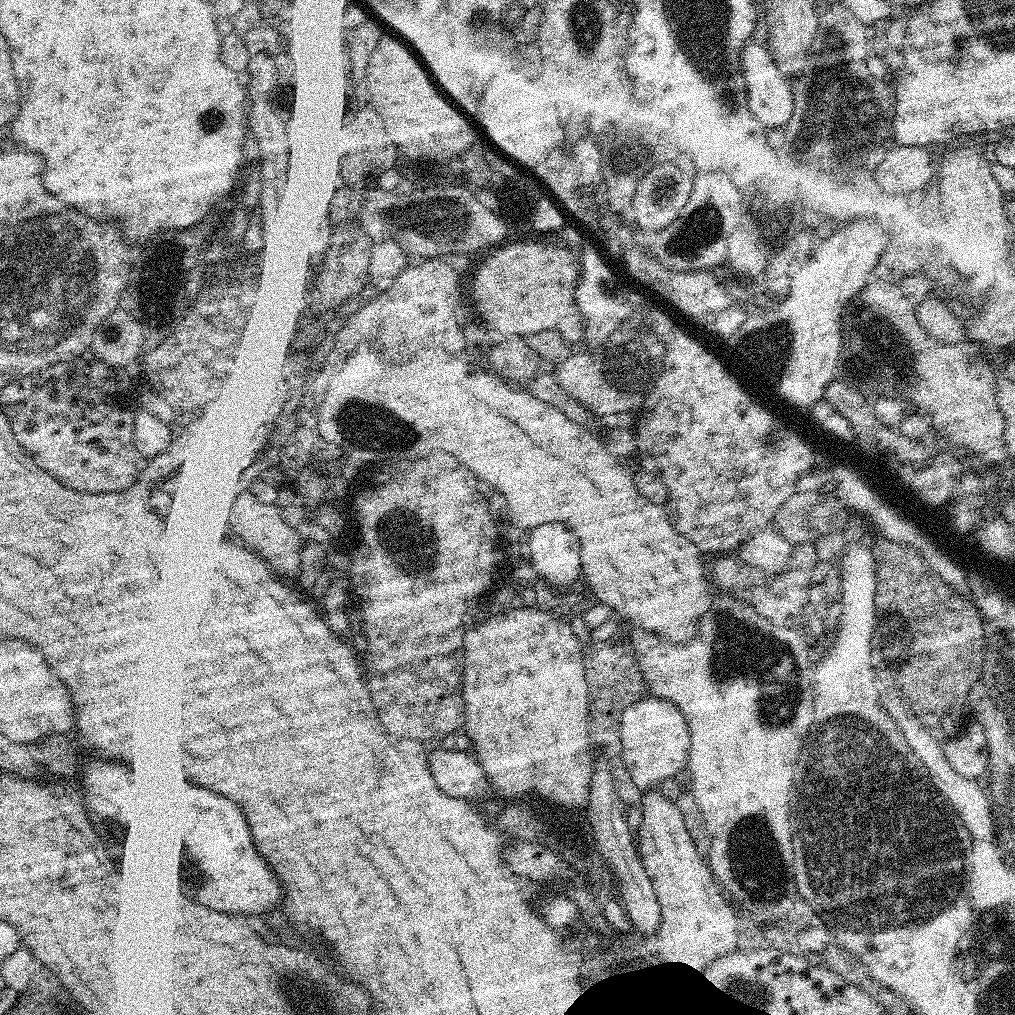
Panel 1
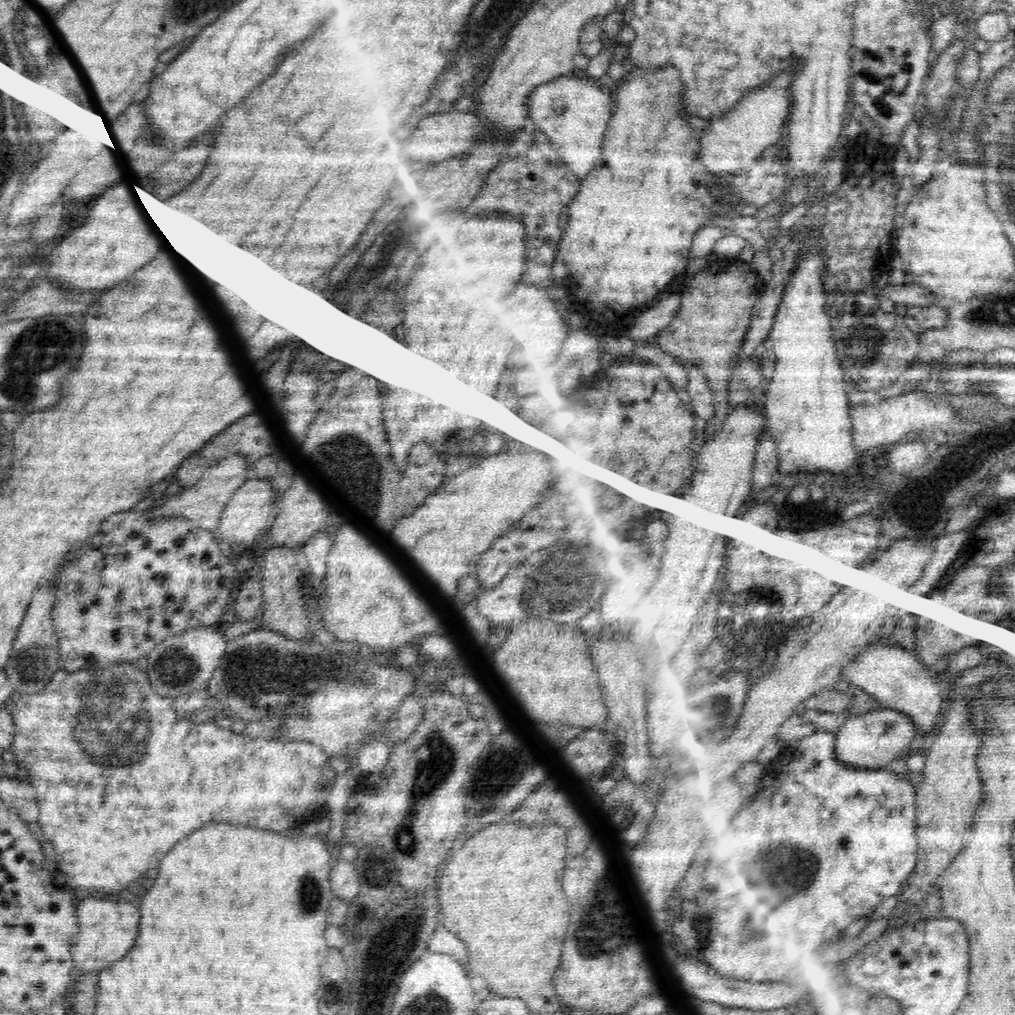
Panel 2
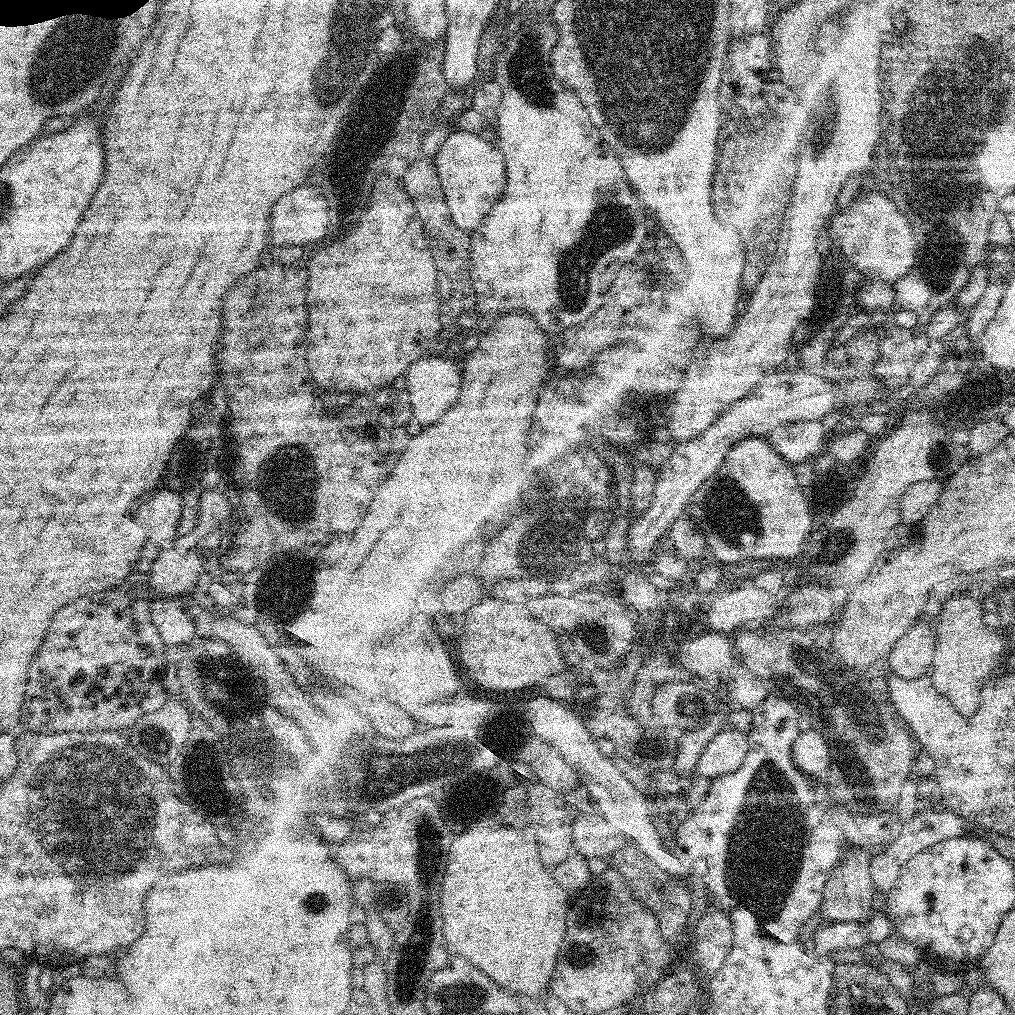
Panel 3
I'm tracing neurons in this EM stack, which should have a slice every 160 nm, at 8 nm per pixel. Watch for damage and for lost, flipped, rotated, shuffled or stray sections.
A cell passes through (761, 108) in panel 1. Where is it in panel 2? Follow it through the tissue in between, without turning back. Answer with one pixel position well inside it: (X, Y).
(875, 740)

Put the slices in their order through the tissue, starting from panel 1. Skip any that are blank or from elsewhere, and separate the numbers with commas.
1, 3, 2

